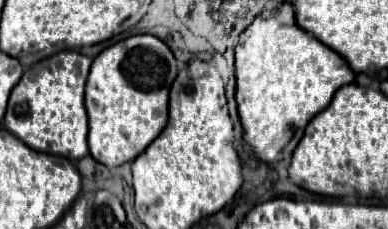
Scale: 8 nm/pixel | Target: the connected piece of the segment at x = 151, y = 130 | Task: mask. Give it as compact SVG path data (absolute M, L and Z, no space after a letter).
M153 35L123 39L93 59L85 87L88 147L91 157L107 167L133 161L167 123L169 87L177 75L171 49Z

